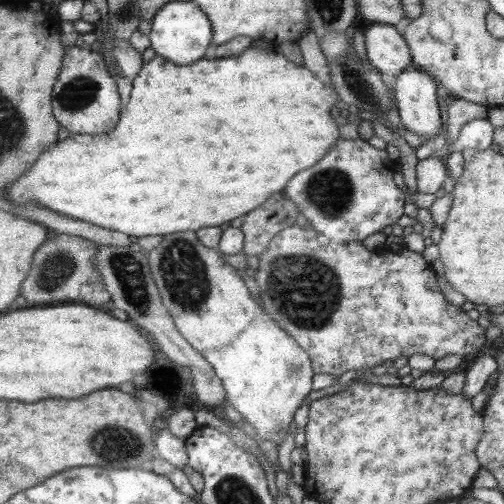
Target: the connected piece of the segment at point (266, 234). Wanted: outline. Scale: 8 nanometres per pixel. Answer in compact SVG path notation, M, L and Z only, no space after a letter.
M283 191L272 194L262 205L254 208L244 216L246 218L245 222L239 228L244 236L243 253L252 257L259 257L269 246L275 234L278 234L284 228L288 228L288 226L296 224L298 215L296 205L292 200L288 199L288 196Z

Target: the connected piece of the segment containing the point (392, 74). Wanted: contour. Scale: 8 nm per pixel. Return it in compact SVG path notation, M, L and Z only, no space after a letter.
M375 23L365 31L365 39L367 56L385 79L392 80L413 64L404 35L394 25Z

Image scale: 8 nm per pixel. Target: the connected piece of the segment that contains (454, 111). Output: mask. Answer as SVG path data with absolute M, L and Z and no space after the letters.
M452 100L452 103L448 105L448 110L446 110L448 126L445 132L445 146L450 147L450 143L458 140L458 133L460 133L460 129L462 129L467 122L474 119L486 119L488 110L489 107L476 104L475 102L468 102L468 100Z

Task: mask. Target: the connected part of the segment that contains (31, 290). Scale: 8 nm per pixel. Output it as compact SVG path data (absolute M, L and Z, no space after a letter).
M50 233L46 241L36 250L30 272L22 282L20 294L32 304L50 304L50 302L82 302L88 306L102 306L111 302L102 276L97 270L99 246L91 240L76 235Z

